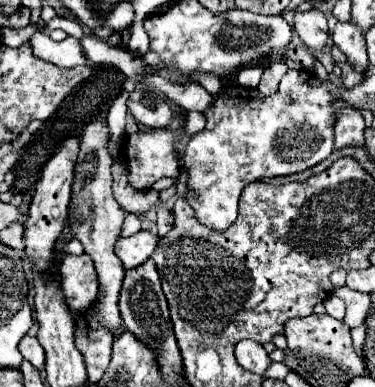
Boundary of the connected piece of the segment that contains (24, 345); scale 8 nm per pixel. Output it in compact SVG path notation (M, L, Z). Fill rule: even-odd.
M25 336L25 338L21 340L21 344L19 344L19 350L21 350L21 354L23 354L25 360L29 360L35 368L43 370L43 364L45 364L45 352L43 352L41 344L37 342L37 338Z

